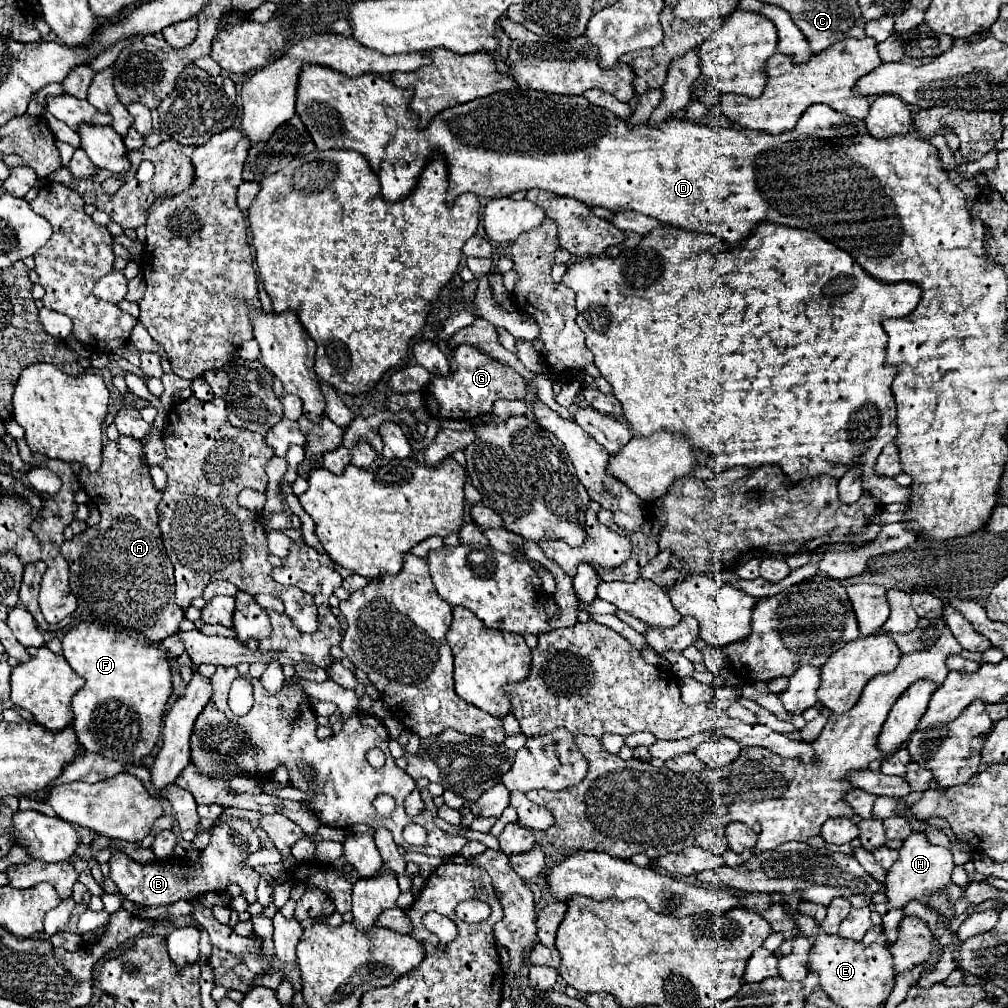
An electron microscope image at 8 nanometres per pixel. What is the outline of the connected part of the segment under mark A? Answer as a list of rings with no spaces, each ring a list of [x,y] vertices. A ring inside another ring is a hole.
[[[120,435],[118,441],[108,441],[104,445],[102,455],[102,467],[96,473],[90,473],[86,467],[82,467],[78,475],[82,489],[98,507],[102,521],[94,527],[88,527],[72,541],[64,541],[62,545],[64,557],[72,563],[70,585],[74,589],[74,595],[78,597],[74,619],[98,623],[102,627],[126,627],[160,643],[166,637],[178,633],[178,625],[184,619],[184,611],[174,603],[174,567],[166,555],[158,529],[156,505],[160,503],[162,493],[152,483],[148,465],[144,465],[144,445],[138,439]]]

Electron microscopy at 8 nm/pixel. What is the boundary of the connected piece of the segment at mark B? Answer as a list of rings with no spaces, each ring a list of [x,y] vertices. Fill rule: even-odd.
[[[228,819],[222,823],[216,823],[210,833],[210,843],[204,851],[200,851],[200,865],[191,865],[179,859],[168,861],[152,861],[152,863],[138,863],[126,853],[112,853],[108,865],[110,865],[110,879],[116,883],[118,891],[124,899],[146,905],[146,907],[158,907],[158,905],[170,905],[174,901],[186,899],[186,897],[198,897],[208,891],[224,891],[226,885],[236,883],[242,887],[242,895],[248,903],[256,901],[256,885],[258,885],[258,873],[254,873],[252,867],[242,867],[242,861],[260,849],[260,839],[254,831],[254,827],[246,819]]]

